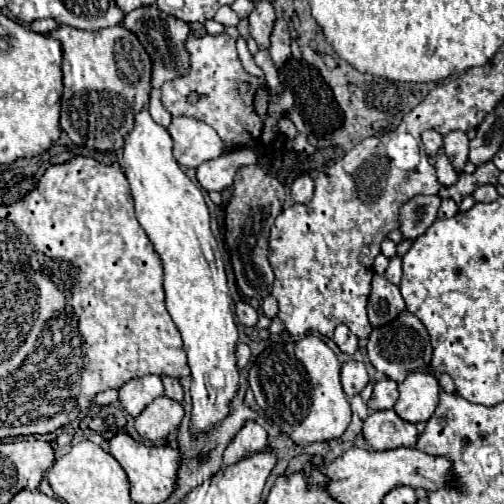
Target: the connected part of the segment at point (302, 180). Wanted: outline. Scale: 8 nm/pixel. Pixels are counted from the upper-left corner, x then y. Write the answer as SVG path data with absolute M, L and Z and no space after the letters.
M308 175L294 179L294 183L290 185L290 197L294 203L308 203L312 195L314 195L314 181Z

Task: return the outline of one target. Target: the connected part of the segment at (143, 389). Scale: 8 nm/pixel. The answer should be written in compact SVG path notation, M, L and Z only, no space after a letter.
M146 375L140 379L128 381L120 389L120 403L132 417L138 417L144 411L144 407L160 395L164 395L162 377L160 375Z

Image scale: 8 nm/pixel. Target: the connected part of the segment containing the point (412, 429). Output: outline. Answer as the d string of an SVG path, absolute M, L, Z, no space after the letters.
M394 409L386 411L374 411L366 417L362 435L366 443L374 451L386 451L386 449L398 449L398 447L414 447L418 439L418 429L414 423L402 421Z

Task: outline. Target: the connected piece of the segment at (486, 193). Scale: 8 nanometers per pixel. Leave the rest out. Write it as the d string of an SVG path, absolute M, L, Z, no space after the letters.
M480 185L472 195L474 195L476 201L482 201L482 203L492 203L492 201L498 199L498 193L496 193L494 185Z

